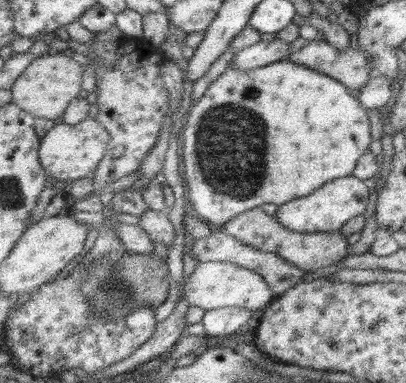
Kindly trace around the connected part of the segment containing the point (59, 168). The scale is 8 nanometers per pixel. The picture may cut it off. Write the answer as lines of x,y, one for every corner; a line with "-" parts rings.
89,117
87,121
77,125
59,124
43,138
40,152
41,163
52,178
71,184
76,180
91,177
97,172
99,164
105,160
109,142
113,142
113,135
97,118

